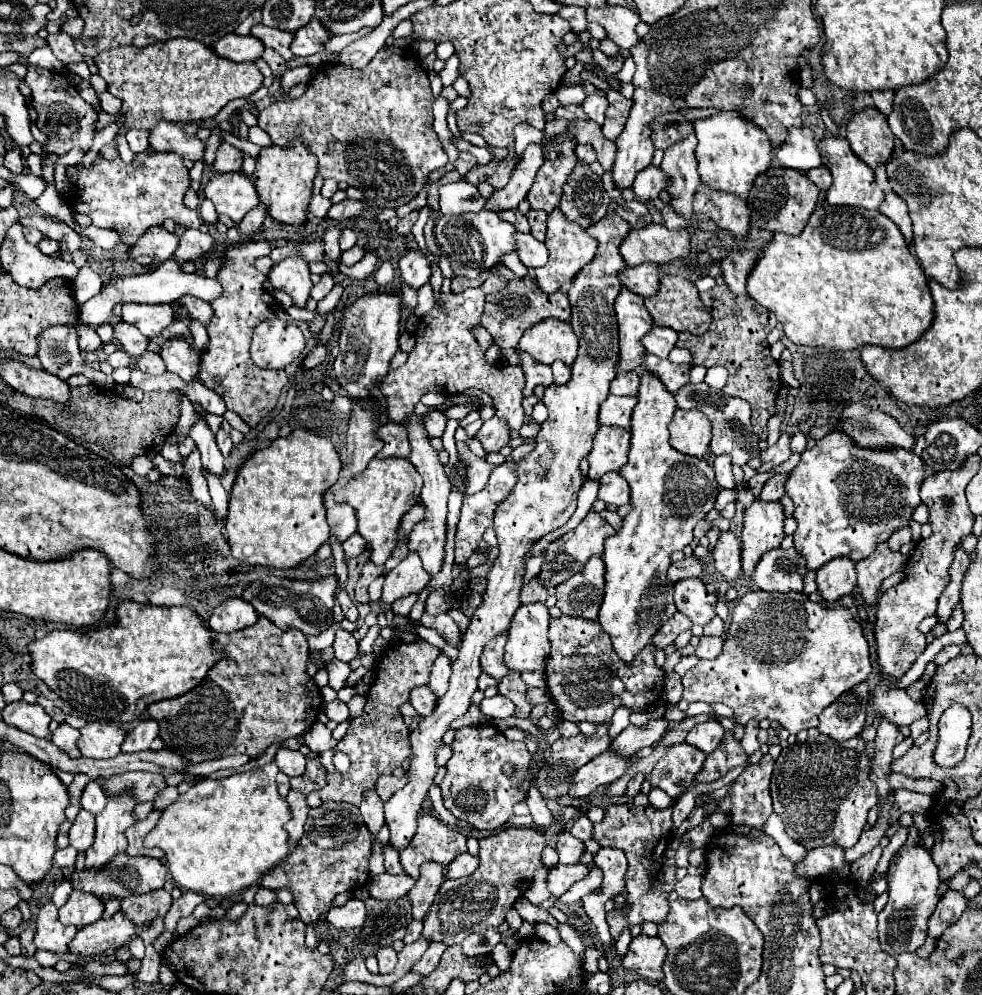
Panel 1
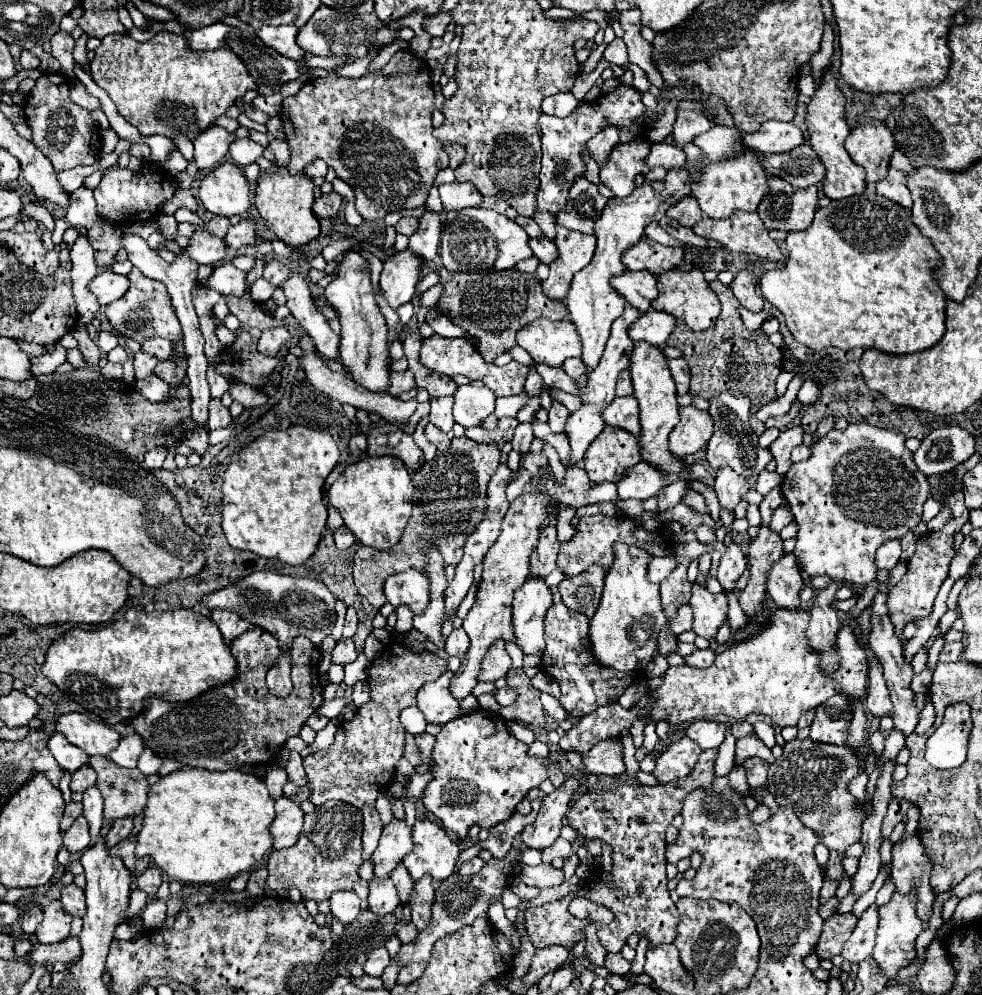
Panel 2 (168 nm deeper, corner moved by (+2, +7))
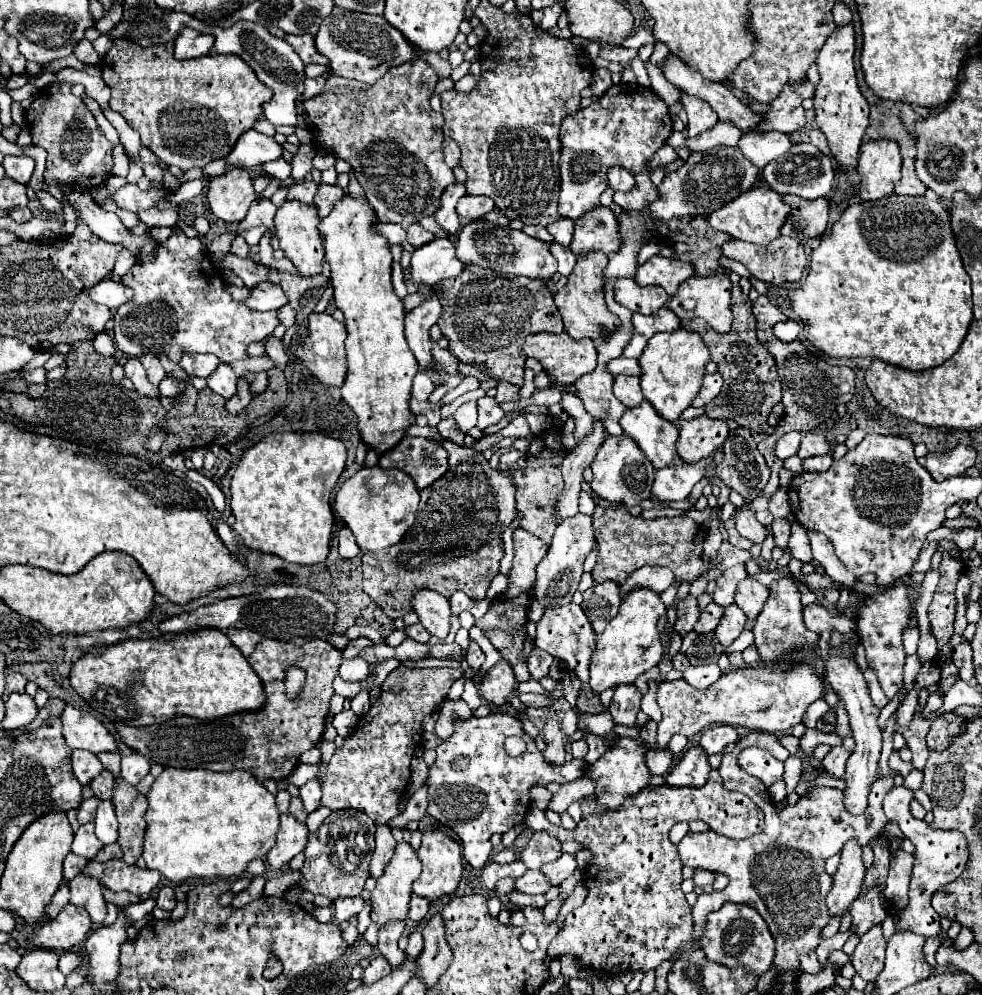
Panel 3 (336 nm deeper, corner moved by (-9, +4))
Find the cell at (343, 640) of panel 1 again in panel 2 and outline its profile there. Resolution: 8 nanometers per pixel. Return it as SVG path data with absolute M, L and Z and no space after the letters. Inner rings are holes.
M340 639L336 643L336 647L332 649L332 661L338 665L348 665L348 663L356 661L356 657L358 657L358 653L356 653L352 639Z

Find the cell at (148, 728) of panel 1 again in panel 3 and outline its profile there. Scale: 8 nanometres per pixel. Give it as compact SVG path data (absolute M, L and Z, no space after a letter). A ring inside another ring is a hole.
M129 754L129 756L123 756L121 760L121 778L131 784L131 786L137 786L141 778L145 778L149 774L149 766L151 762L147 762L147 758L143 758L141 754Z

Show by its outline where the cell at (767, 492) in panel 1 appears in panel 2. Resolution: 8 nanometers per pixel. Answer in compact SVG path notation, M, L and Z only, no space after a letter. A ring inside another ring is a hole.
M774 487L768 495L764 495L764 501L760 503L760 515L762 515L762 523L770 523L770 515L772 511L784 503L784 495L780 491L780 487Z

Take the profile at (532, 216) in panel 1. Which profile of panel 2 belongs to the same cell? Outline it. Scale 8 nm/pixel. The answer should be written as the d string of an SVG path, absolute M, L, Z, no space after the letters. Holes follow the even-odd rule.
M536 211L532 219L534 219L534 221L540 225L540 229L542 229L544 237L548 237L548 239L554 239L554 235L556 235L556 231L554 231L556 215L552 215L552 213L542 213L542 211Z

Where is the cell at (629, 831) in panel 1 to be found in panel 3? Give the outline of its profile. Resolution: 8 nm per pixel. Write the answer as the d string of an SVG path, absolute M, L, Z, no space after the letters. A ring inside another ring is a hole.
M711 770L709 782L701 788L671 788L667 784L651 786L643 790L643 794L637 794L635 798L627 798L619 814L599 814L599 816L591 814L583 818L571 832L565 830L563 826L557 826L555 838L559 842L575 840L583 848L591 850L593 858L583 874L583 882L587 888L585 904L567 916L565 928L553 938L547 954L551 958L569 954L581 960L581 964L593 972L617 976L621 972L655 970L661 962L669 960L683 942L691 940L693 932L691 906L687 904L685 894L681 890L683 864L679 860L677 846L669 840L669 830L677 822L688 823L692 820L702 820L714 832L737 840L749 838L763 830L761 808L755 802L751 802L745 794L729 792L723 786L723 780L719 778L717 770Z

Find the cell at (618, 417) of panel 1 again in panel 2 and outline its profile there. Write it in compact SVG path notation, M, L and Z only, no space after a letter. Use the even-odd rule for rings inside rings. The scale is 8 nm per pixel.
M634 395L614 397L614 401L608 403L606 409L602 411L602 419L604 419L604 423L608 423L612 427L620 427L620 429L630 431L634 437L638 437L638 433L640 433L638 407L636 407Z

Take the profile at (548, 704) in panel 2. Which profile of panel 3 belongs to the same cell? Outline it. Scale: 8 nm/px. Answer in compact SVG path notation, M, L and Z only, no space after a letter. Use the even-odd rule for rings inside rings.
M530 679L526 682L520 682L517 688L520 694L526 693L538 693L538 694L549 694L546 690L543 689L539 681Z

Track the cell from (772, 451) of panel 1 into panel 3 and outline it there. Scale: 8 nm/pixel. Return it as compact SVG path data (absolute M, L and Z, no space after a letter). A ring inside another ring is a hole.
M809 432L801 438L801 448L799 448L799 458L811 458L811 456L825 456L829 454L829 442L823 434Z

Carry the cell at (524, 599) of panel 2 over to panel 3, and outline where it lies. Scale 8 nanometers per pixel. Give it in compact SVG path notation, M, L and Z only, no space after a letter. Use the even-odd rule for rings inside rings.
M577 514L567 522L559 524L549 546L547 556L537 564L537 584L535 584L535 598L545 606L561 606L569 604L571 596L577 592L579 580L583 576L583 562L587 554L595 548L595 536L591 526L591 516Z

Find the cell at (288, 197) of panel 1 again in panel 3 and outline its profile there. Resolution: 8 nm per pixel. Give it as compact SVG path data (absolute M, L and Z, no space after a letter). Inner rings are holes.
M283 202L275 214L275 236L285 258L293 262L301 276L315 276L323 272L323 238L317 230L321 218L317 216L315 206L305 206L301 202Z

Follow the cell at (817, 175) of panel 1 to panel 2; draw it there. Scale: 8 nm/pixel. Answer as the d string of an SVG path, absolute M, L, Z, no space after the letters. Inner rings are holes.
M800 145L784 155L766 155L762 165L770 175L780 175L794 187L816 185L826 175L826 169L820 163L816 151L808 145Z

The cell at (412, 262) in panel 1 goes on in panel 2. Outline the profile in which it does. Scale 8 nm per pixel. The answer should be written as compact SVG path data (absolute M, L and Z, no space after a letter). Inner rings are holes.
M426 211L424 217L420 219L418 231L410 235L408 251L412 251L422 261L422 265L434 259L440 243L440 231L442 231L442 217Z

